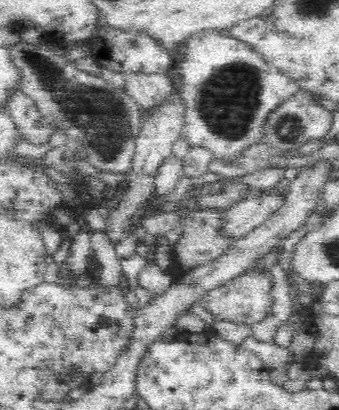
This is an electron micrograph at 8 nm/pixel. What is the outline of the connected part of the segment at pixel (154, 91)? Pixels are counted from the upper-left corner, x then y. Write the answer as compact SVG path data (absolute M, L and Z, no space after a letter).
M127 72L124 77L126 94L145 113L174 93L172 80L166 73Z

